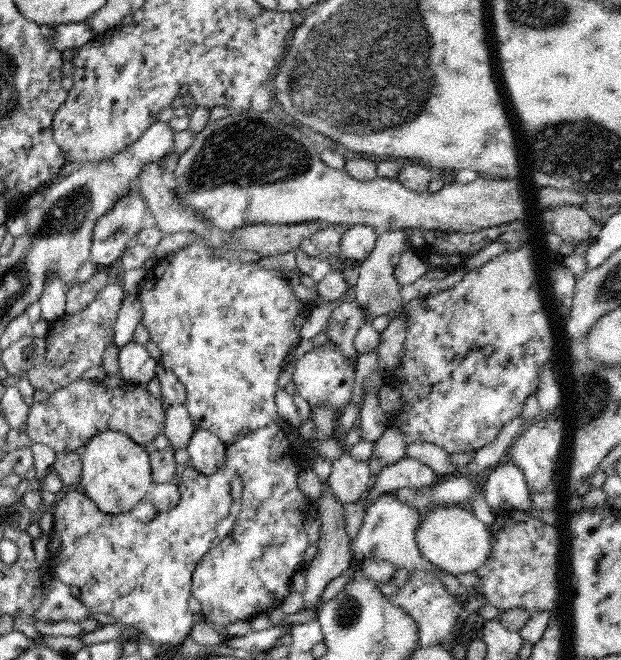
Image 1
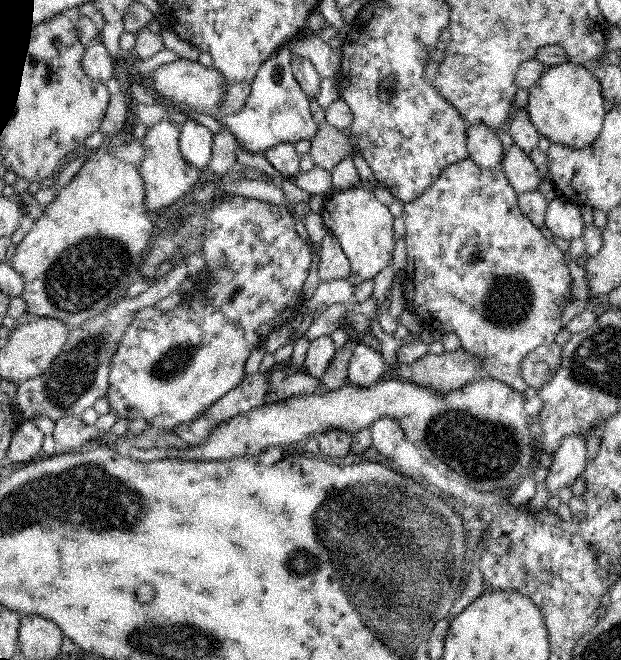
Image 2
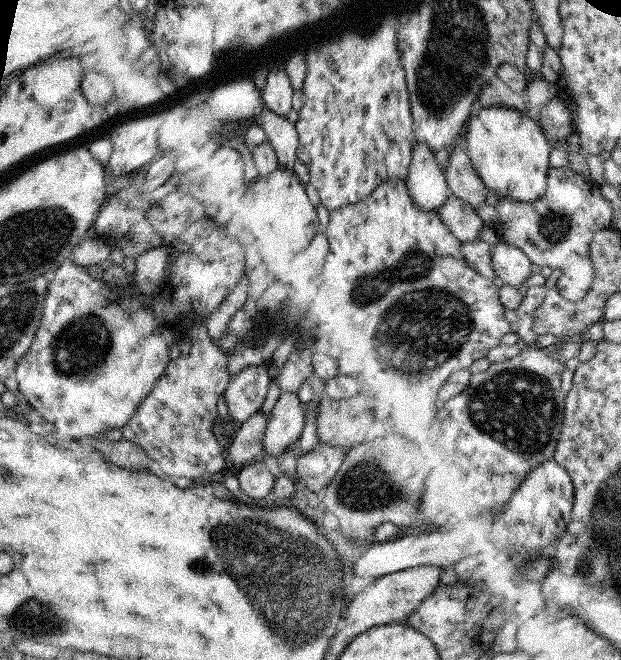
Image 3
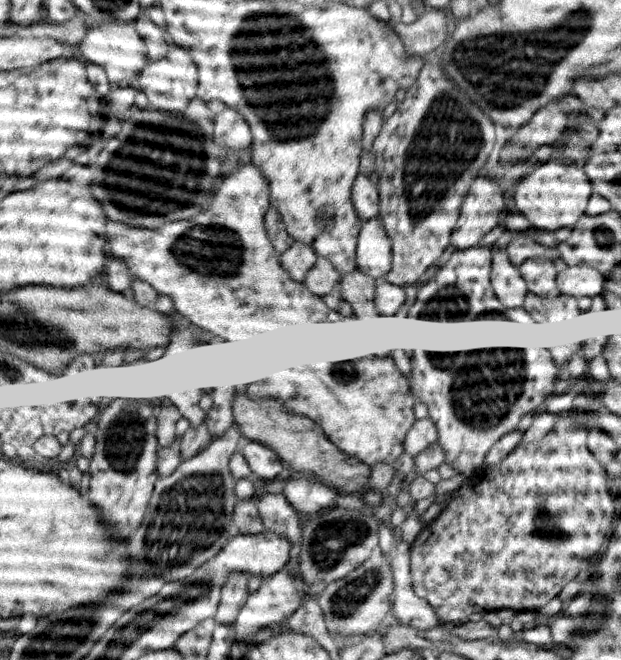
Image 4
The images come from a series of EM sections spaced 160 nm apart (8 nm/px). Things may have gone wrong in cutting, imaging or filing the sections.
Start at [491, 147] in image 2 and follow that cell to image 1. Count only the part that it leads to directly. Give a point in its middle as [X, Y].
[207, 450]

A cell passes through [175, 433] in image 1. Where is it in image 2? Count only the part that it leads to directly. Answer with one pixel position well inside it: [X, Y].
[518, 169]

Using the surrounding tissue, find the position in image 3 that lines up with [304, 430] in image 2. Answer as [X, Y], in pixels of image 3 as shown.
[224, 456]

